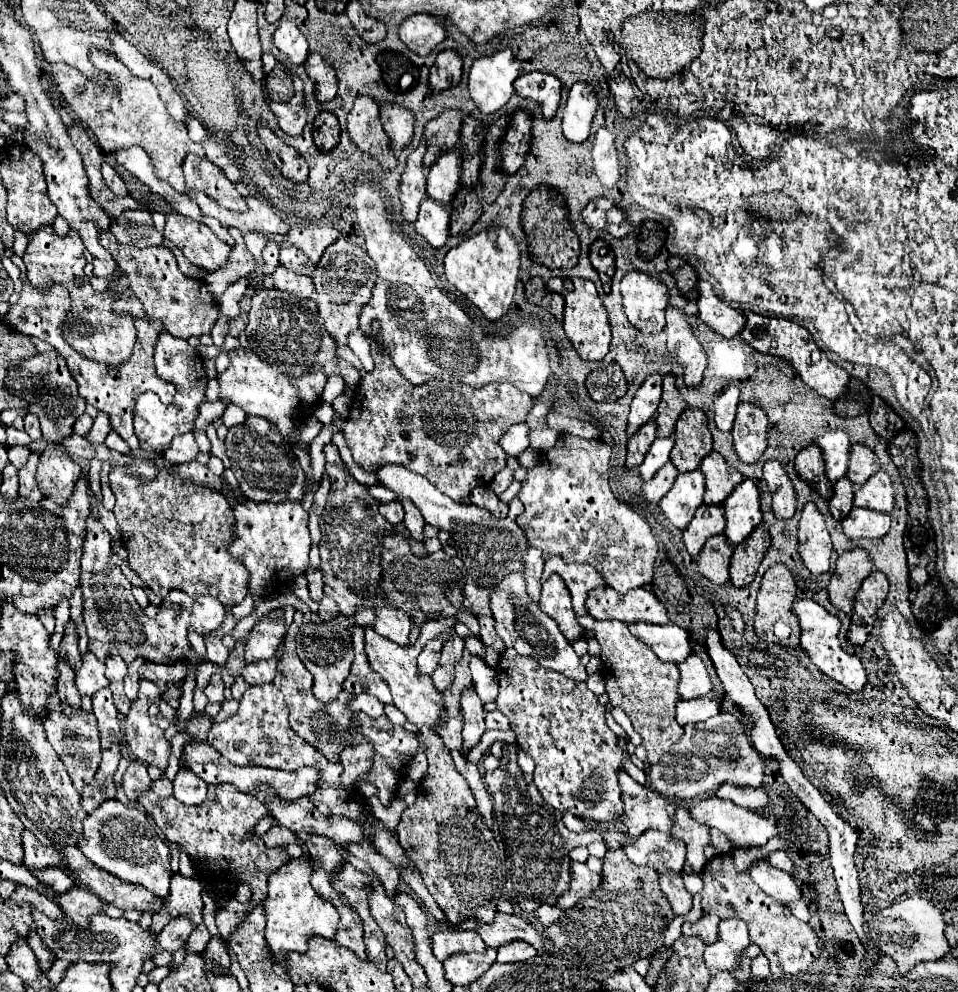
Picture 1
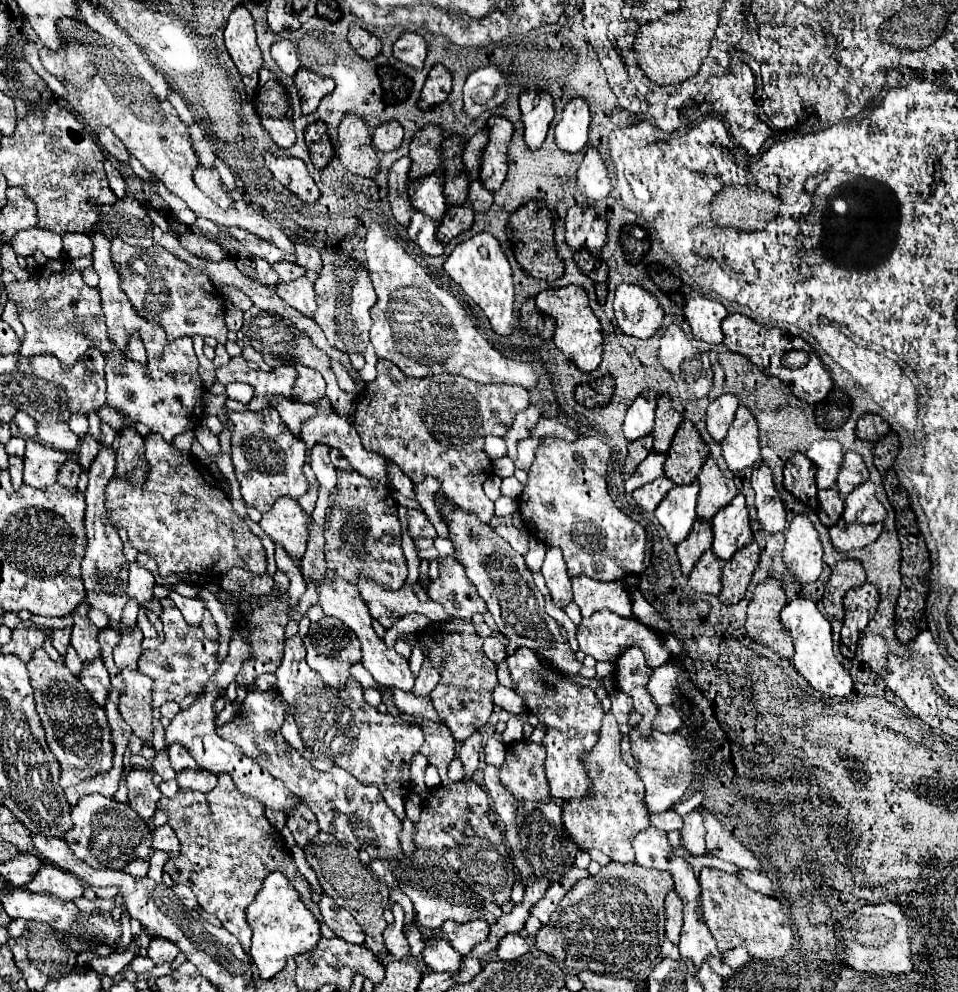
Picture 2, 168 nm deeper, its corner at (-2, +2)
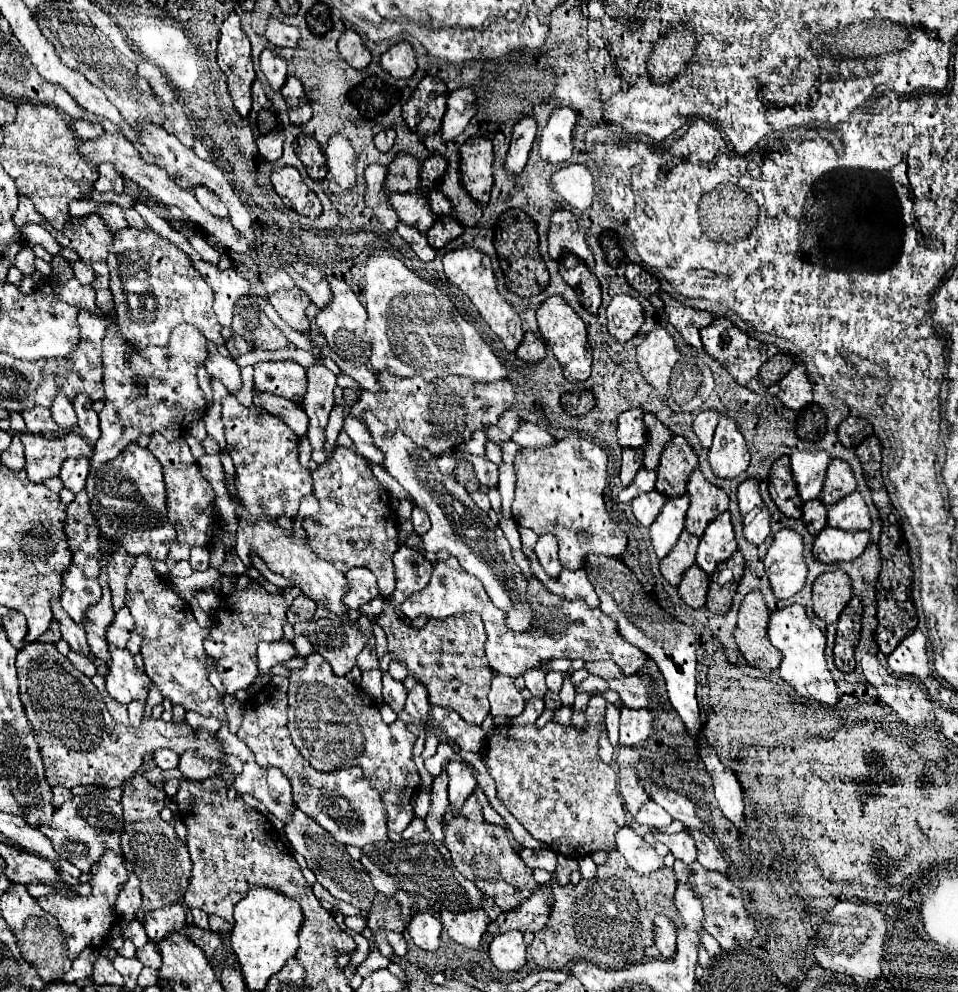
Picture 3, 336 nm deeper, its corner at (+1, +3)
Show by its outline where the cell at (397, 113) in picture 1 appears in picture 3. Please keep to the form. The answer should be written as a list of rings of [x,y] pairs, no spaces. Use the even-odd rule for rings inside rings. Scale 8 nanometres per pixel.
[[[385,129],[385,131],[375,135],[375,147],[383,153],[389,151],[393,147],[393,143],[395,143],[395,131],[393,129]]]

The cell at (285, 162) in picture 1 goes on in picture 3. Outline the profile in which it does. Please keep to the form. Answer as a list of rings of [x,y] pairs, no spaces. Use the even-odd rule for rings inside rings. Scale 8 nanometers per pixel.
[[[281,167],[271,173],[271,183],[277,191],[277,195],[283,199],[283,203],[297,213],[317,219],[321,215],[321,203],[317,195],[303,183],[299,171],[295,167]]]

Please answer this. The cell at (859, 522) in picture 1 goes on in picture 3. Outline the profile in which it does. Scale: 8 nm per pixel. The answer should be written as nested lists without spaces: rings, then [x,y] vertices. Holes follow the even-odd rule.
[[[825,527],[813,543],[813,557],[819,559],[821,563],[837,563],[837,561],[851,561],[855,559],[869,543],[869,533],[859,531],[859,533],[849,533],[849,531],[839,531],[833,527]]]

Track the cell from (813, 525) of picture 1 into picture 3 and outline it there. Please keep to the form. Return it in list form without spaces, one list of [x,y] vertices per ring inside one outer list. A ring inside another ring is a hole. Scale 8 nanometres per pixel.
[[[781,529],[765,559],[765,573],[777,599],[789,599],[805,585],[807,565],[803,561],[803,539],[793,529]]]

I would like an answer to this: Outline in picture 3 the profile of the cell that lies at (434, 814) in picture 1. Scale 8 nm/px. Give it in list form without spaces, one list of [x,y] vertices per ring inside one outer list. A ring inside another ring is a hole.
[[[469,795],[461,811],[447,809],[447,815],[443,819],[443,831],[445,845],[451,853],[457,871],[465,879],[475,883],[479,891],[491,895],[503,911],[519,909],[519,905],[541,887],[533,879],[533,869],[523,863],[519,851],[511,845],[507,831],[501,825],[493,825],[483,819],[483,807],[475,795]]]

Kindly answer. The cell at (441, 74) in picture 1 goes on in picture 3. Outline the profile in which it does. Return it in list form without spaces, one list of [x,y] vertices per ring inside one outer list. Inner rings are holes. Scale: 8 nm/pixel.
[[[423,77],[411,99],[403,105],[407,127],[419,135],[437,133],[447,105],[447,87],[439,77]]]

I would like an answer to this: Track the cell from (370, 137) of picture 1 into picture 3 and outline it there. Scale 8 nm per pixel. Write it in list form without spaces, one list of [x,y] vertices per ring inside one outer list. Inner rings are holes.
[[[333,135],[325,149],[327,169],[333,175],[335,183],[343,189],[351,189],[355,185],[355,151],[347,139],[341,135]]]

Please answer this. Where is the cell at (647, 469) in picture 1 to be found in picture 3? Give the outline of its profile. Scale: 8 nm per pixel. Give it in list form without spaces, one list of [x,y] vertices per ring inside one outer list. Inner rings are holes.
[[[641,469],[635,477],[635,481],[625,487],[621,493],[619,493],[619,501],[623,503],[629,503],[631,499],[635,499],[637,495],[641,493],[649,493],[655,489],[655,479],[657,479],[657,473],[655,471],[647,471],[647,469]]]

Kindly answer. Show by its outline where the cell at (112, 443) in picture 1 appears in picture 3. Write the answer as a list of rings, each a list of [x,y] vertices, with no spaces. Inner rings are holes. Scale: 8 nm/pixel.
[[[77,395],[75,401],[73,401],[73,407],[75,407],[75,413],[77,413],[77,423],[81,427],[81,433],[83,437],[89,441],[89,443],[95,443],[99,439],[99,419],[97,419],[97,413],[93,411],[91,407],[91,397],[87,395]]]

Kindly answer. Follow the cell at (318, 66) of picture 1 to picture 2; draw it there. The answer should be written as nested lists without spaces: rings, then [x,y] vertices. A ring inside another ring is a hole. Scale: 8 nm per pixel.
[[[300,68],[296,72],[296,86],[302,98],[302,112],[312,114],[318,108],[320,100],[334,90],[334,80],[326,76],[318,76],[316,72],[310,72],[308,68]]]

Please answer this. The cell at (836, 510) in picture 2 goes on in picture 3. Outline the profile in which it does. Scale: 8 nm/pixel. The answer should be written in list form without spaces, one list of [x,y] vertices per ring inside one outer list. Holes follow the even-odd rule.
[[[819,499],[803,503],[801,521],[807,525],[807,531],[811,531],[811,535],[817,535],[827,525],[827,507]]]

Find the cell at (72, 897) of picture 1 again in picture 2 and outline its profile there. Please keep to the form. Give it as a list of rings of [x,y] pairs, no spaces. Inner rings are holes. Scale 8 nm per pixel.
[[[44,864],[32,882],[28,882],[24,888],[34,894],[56,896],[64,902],[74,902],[84,896],[82,882],[76,880],[76,876],[70,876],[70,872],[54,868],[54,864]]]

